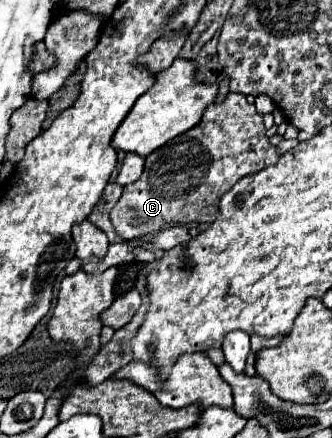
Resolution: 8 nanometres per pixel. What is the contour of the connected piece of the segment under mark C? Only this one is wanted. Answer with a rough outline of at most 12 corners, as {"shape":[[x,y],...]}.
{"shape":[[243,94],[145,158],[111,210],[135,240],[213,222],[221,194],[273,164]]}

